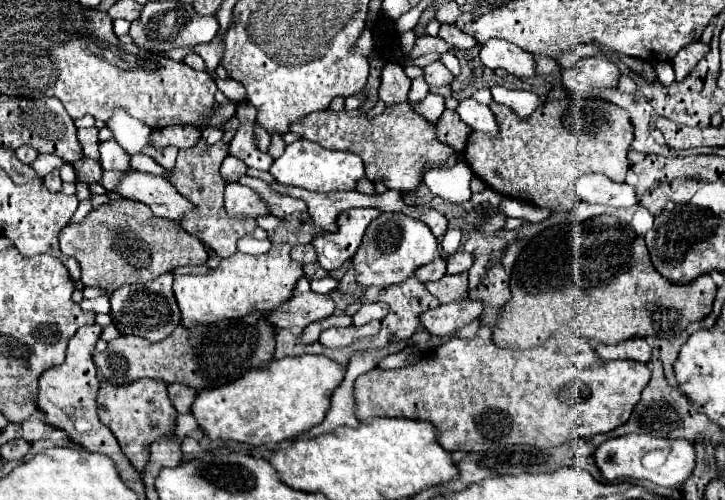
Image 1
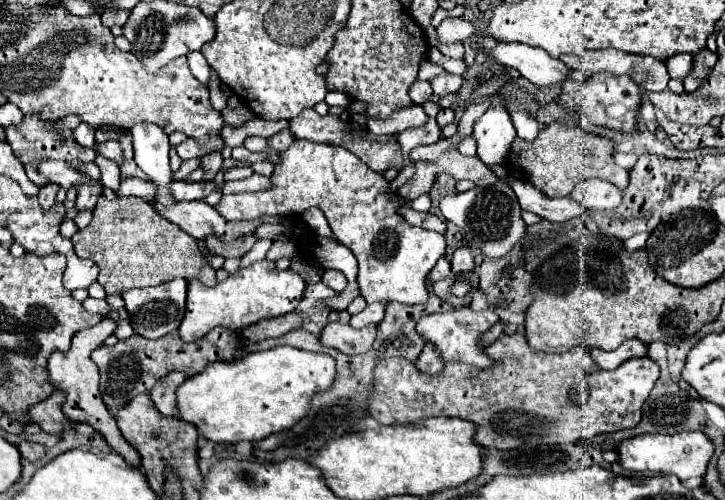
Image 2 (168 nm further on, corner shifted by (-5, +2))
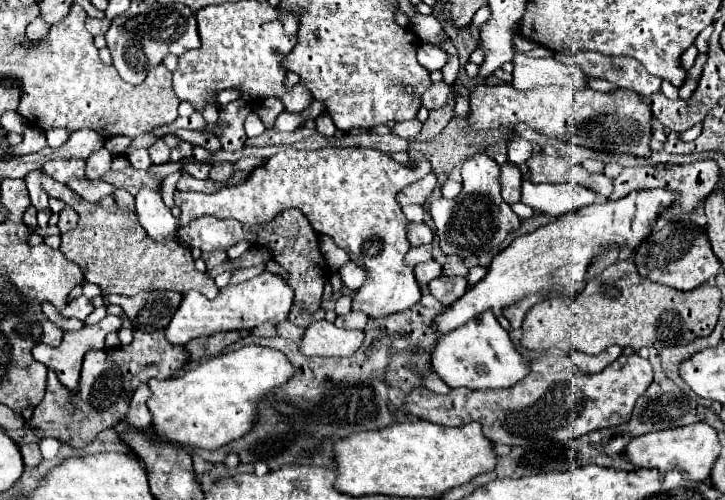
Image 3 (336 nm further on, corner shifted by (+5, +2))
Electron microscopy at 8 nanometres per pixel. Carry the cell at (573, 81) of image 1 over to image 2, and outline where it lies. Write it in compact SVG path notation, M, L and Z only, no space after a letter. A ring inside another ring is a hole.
M603 72L603 74L593 74L591 78L581 80L581 82L567 78L561 86L559 102L563 106L567 106L569 110L575 110L579 116L589 118L595 124L609 126L609 128L623 130L623 132L631 132L637 126L641 96L643 96L643 90L639 90L639 86L635 82L631 82L631 78Z

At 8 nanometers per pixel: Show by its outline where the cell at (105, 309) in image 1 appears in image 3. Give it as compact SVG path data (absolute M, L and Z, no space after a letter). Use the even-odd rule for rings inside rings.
M79 296L79 298L71 300L71 302L65 306L65 310L61 312L61 316L85 320L91 312L93 312L93 304L91 304L91 300L87 300L85 296Z

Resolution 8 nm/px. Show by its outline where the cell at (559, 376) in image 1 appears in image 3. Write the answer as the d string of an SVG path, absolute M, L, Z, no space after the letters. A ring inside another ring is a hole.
M637 352L621 354L601 374L583 374L573 362L563 356L541 356L531 360L531 372L507 390L467 390L455 388L441 396L427 388L413 390L403 410L443 426L463 426L469 422L481 422L485 436L493 442L509 446L531 446L541 438L573 440L593 430L611 428L631 418L637 398L653 382L653 370L649 360Z

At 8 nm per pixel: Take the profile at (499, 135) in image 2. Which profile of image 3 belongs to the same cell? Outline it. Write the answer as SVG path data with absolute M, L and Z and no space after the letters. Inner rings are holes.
M473 154L461 168L463 188L453 200L455 204L431 204L431 216L437 226L439 248L443 254L457 254L461 258L479 256L499 246L505 236L519 228L519 216L501 198L499 164L487 154Z

